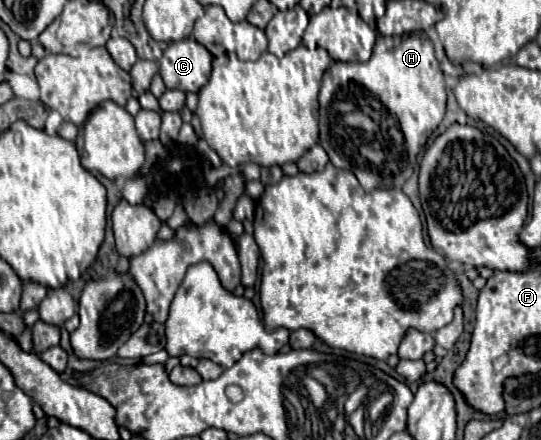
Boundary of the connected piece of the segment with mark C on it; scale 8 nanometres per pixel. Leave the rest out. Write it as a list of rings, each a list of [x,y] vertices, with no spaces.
[[[193,37],[169,43],[159,61],[159,75],[167,89],[199,91],[211,73],[211,53]]]

